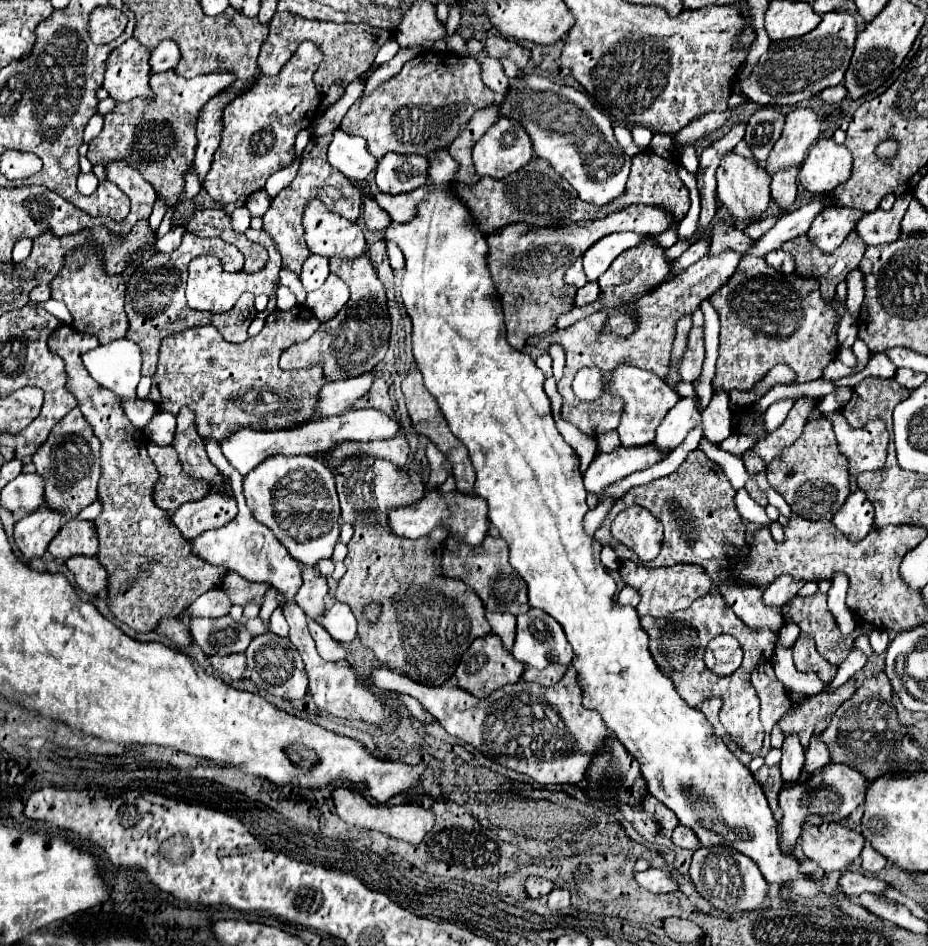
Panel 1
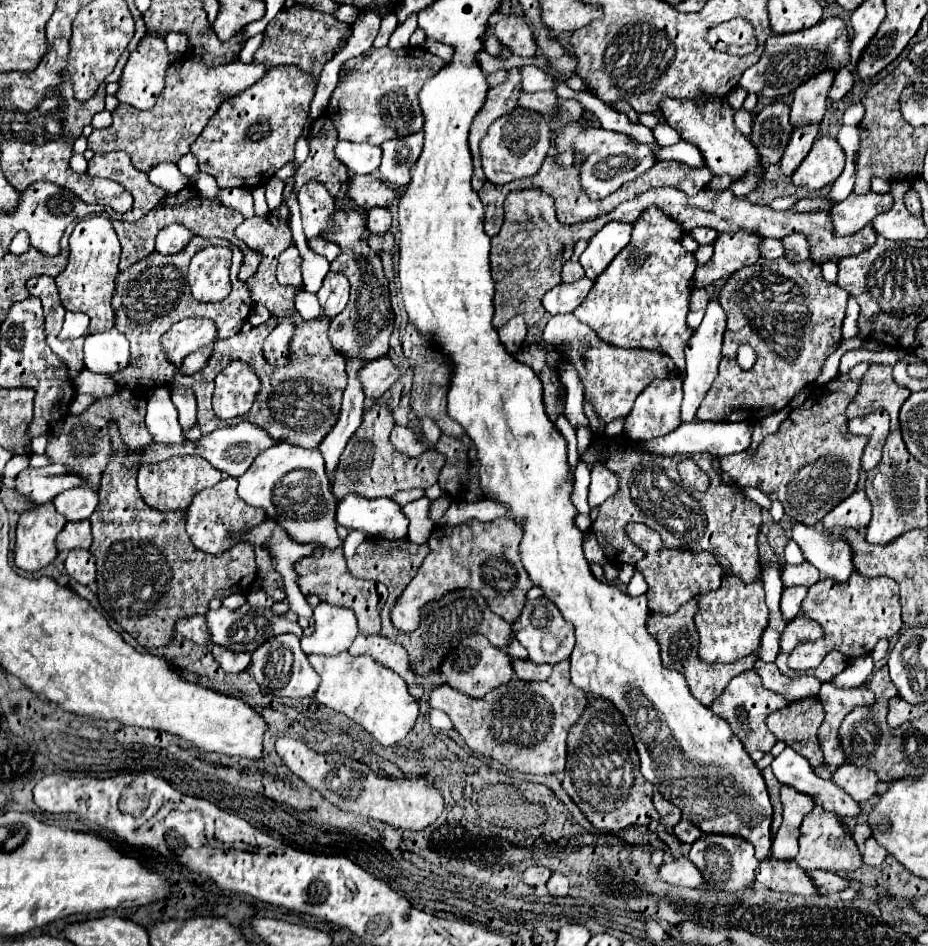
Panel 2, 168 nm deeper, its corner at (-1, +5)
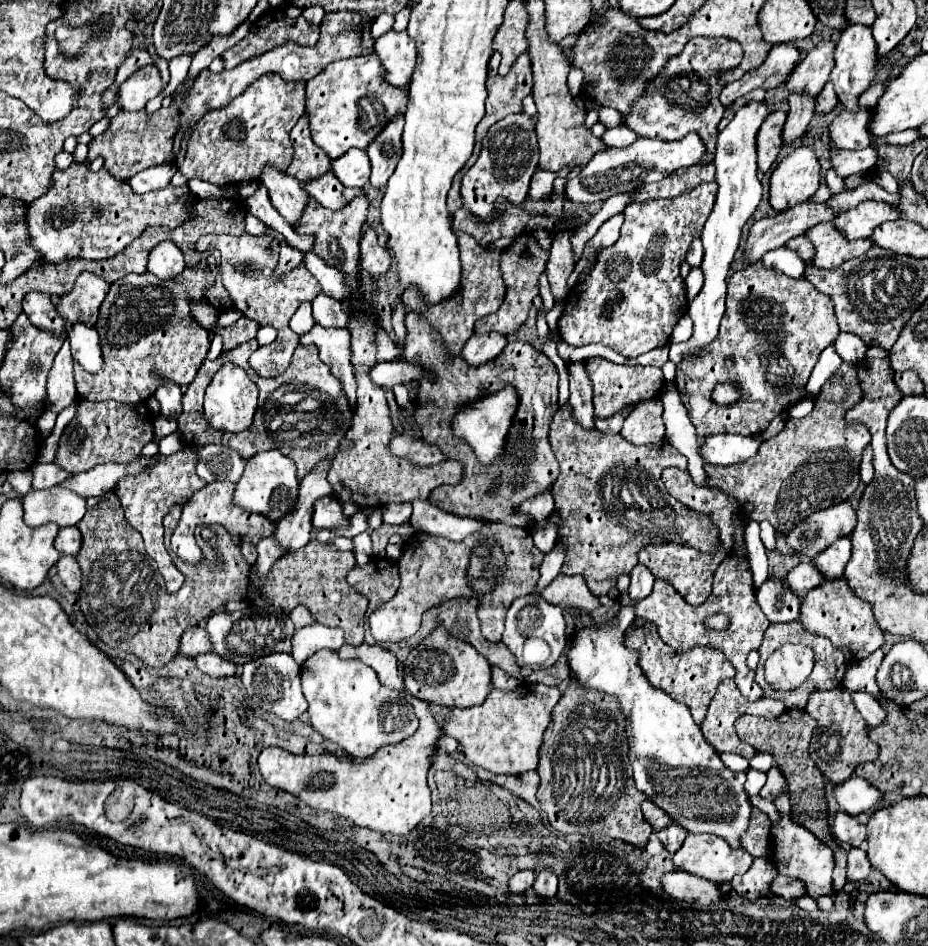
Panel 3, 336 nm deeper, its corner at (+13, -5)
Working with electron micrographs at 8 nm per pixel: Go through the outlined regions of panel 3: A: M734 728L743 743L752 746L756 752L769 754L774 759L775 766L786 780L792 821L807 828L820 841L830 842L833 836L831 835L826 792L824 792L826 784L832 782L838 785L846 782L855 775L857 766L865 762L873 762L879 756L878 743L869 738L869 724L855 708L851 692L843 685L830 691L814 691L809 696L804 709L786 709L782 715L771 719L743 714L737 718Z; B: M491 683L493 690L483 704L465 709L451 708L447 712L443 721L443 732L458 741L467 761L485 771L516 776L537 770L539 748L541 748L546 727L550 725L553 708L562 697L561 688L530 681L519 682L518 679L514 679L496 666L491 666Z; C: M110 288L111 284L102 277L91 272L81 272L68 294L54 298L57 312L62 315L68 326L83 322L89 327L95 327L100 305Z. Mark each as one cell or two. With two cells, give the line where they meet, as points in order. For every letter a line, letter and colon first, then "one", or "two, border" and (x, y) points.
A: two, border (802, 709), (815, 722), (808, 745), (809, 757), (815, 767), (829, 781)
B: two, border (521, 682), (517, 687), (509, 690), (493, 688)
C: one

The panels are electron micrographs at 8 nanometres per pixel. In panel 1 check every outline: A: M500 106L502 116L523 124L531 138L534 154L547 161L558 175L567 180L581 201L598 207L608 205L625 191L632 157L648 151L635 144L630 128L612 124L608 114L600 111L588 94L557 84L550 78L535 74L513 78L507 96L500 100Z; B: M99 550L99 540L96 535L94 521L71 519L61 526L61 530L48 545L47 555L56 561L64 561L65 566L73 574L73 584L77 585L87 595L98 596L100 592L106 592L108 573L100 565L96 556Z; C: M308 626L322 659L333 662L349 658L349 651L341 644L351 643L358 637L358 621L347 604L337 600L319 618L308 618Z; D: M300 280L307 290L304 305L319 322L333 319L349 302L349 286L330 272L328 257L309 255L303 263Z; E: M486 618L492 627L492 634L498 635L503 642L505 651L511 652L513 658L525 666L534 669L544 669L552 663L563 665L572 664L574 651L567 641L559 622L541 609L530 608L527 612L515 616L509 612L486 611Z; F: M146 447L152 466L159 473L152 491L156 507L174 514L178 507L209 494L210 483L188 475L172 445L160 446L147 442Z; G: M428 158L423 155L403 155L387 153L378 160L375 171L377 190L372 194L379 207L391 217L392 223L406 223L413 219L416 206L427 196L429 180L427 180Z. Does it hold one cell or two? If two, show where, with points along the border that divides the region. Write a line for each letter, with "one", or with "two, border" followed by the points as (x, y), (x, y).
A: two, border (614, 124), (613, 136), (630, 159)
B: two, border (95, 556), (78, 554), (64, 561)
C: two, border (314, 619), (327, 633), (340, 645)
D: two, border (331, 273), (322, 282), (321, 286), (307, 292)
E: two, border (517, 616), (515, 636), (510, 651)
F: one
G: two, border (428, 183), (396, 194), (377, 189)

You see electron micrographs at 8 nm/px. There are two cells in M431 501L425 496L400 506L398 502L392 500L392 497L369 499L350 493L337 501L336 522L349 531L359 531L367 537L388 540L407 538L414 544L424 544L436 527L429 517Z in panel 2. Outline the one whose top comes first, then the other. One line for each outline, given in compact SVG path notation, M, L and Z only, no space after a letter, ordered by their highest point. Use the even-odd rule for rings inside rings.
M352 493L337 501L336 522L349 531L388 540L406 538L409 527L402 506L392 497L369 499Z
M427 496L402 506L402 512L409 520L407 540L414 544L424 544L434 532L433 522L430 520L430 500Z

